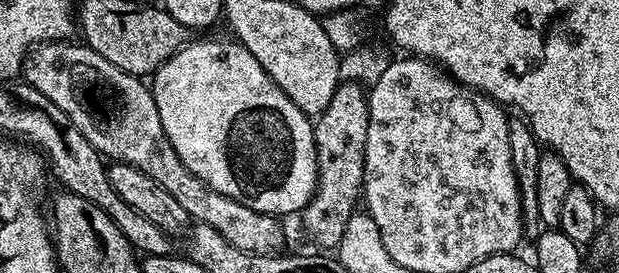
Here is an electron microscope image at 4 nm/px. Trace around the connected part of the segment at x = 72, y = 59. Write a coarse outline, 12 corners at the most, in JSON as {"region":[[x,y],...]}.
{"region":[[43,41],[25,84],[103,158],[138,168],[191,220],[250,254],[273,214],[180,163],[143,78],[85,43]]}

